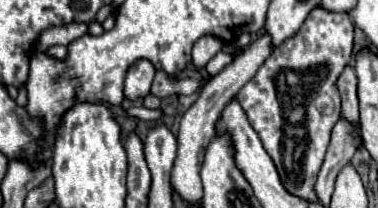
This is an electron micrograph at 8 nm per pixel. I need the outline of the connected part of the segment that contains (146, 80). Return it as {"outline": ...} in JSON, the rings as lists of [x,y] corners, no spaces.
{"outline":[[[139,59],[137,63],[133,63],[125,77],[125,97],[127,99],[145,97],[151,89],[153,77],[155,77],[153,63],[149,63],[147,59]]]}

